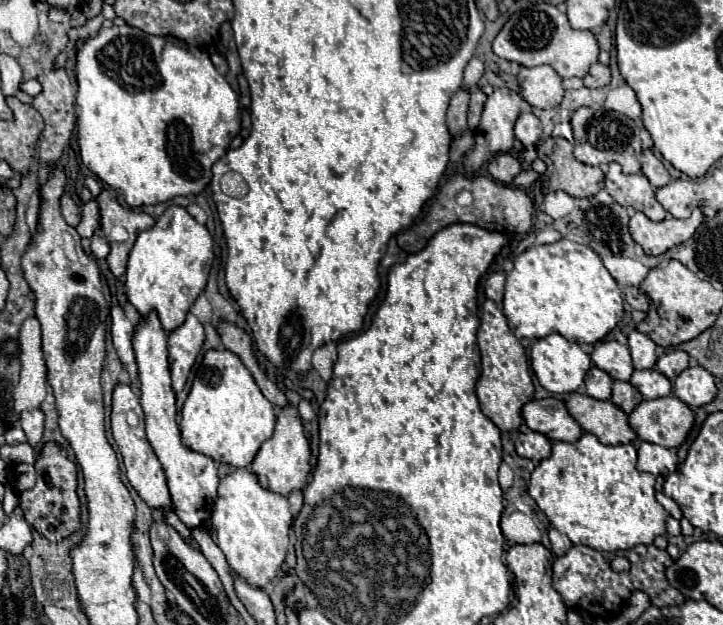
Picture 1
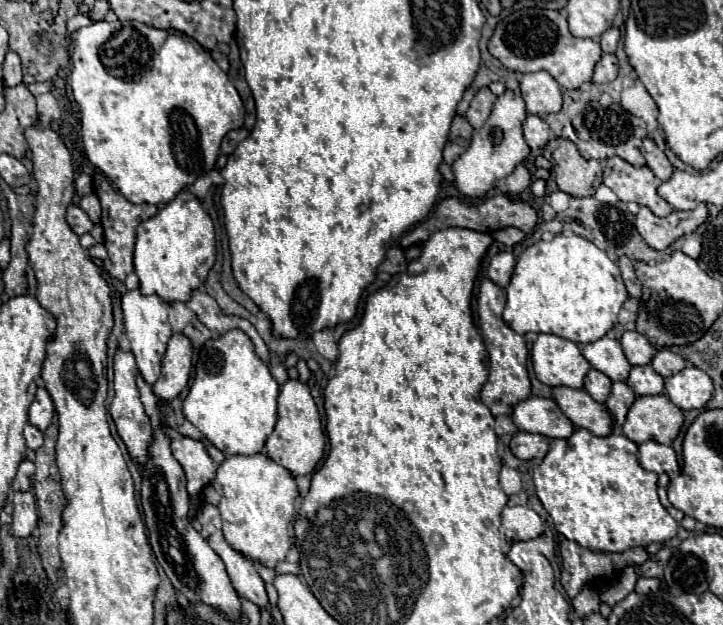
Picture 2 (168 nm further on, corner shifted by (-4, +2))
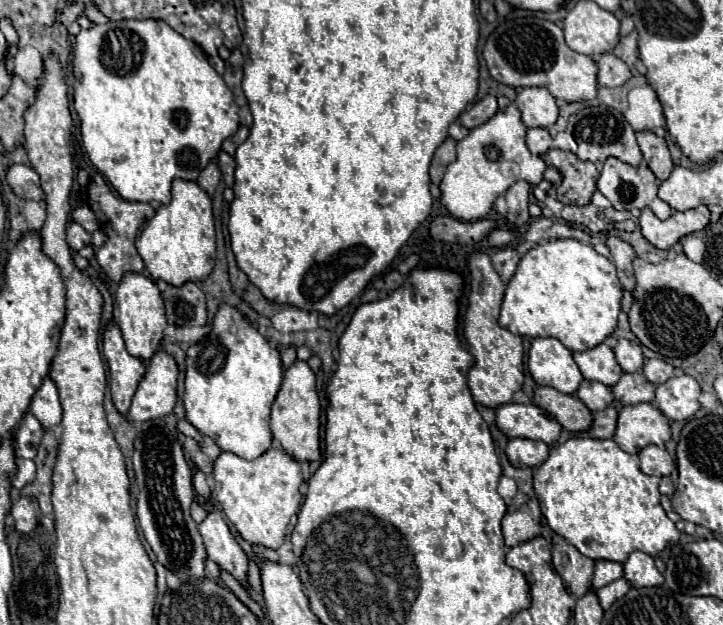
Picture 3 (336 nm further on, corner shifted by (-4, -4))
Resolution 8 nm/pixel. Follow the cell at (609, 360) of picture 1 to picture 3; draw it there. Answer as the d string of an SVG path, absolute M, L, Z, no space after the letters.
M598 344L586 352L574 352L574 360L586 380L596 380L606 386L614 386L622 378L622 368L616 362L612 348Z

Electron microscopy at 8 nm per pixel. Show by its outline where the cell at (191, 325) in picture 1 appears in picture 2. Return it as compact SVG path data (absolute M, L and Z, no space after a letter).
M176 332L172 334L162 358L162 374L152 384L154 396L164 402L176 398L188 384L190 368L192 368L192 342L184 334Z

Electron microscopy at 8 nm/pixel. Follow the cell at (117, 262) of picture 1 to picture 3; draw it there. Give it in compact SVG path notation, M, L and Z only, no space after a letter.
M96 174L88 184L88 206L94 210L94 214L100 222L100 228L108 236L108 240L96 252L96 260L102 266L102 270L106 272L106 276L114 282L120 282L126 272L134 272L134 274L142 272L144 264L136 252L134 240L138 234L138 228L156 214L154 208L150 204L144 204L144 202L122 200L120 196L116 196L116 192L106 184L106 180L100 174Z

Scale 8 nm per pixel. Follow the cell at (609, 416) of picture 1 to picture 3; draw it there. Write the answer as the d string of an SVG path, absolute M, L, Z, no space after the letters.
M540 386L534 392L534 400L544 408L552 418L556 418L568 432L588 432L592 428L594 416L580 402L578 396L562 394L550 386Z

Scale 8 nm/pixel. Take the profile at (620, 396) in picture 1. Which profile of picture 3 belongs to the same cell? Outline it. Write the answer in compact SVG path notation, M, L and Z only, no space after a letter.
M614 400L608 408L594 412L594 424L592 424L590 432L584 432L584 434L580 434L580 436L590 436L590 438L614 438L620 406L622 406L622 404L620 404L618 400Z

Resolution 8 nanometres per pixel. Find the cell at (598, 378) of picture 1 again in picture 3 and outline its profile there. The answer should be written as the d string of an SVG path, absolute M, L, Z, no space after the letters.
M584 380L578 388L578 398L592 410L604 410L612 400L614 400L614 394L608 386L600 384L600 382L592 382L592 380Z

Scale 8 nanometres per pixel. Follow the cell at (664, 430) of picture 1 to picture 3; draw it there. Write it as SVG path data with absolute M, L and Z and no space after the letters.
M632 404L620 410L614 440L624 452L636 454L648 444L662 448L670 438L670 420L654 404Z

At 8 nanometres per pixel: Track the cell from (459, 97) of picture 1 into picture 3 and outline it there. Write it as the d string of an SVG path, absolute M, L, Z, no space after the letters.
M446 138L442 142L442 146L436 150L434 154L434 160L432 160L432 166L430 166L430 180L434 184L438 184L442 180L442 174L446 170L446 166L456 160L456 140L454 138Z

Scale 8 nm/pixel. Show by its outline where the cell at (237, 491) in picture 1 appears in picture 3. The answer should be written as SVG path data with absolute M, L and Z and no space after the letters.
M276 446L254 460L242 460L236 454L222 452L214 462L214 480L216 502L234 530L252 546L278 550L286 538L290 518L300 508L300 464Z

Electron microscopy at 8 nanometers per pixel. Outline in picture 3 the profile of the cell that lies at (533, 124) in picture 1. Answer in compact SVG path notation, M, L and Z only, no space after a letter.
M530 128L526 134L526 144L532 154L542 156L552 146L552 136L546 128Z

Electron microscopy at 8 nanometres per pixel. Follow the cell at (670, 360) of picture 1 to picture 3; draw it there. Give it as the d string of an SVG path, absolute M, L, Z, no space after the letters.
M652 358L652 360L644 362L642 374L654 384L664 384L666 380L670 380L674 376L674 366L670 362L660 360L660 358Z

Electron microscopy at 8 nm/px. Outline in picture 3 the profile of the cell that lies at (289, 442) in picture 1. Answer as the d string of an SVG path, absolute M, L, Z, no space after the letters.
M296 360L286 372L280 392L272 404L272 436L280 440L282 450L298 462L320 460L320 402L316 394L316 376L306 362Z

